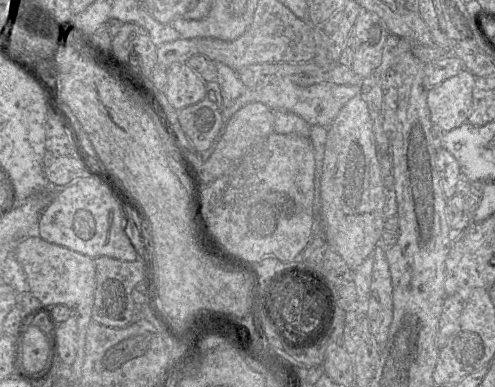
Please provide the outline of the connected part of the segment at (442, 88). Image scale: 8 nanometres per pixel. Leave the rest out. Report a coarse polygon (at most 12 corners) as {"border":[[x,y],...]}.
{"border":[[467,70],[427,92],[432,122],[468,121],[477,77]]}

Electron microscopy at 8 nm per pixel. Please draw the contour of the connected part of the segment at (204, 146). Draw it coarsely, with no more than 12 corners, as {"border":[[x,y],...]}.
{"border":[[206,83],[203,100],[178,111],[198,152],[212,146],[222,126],[220,86]]}

